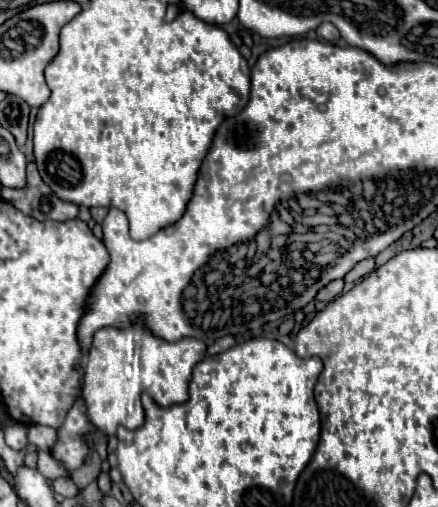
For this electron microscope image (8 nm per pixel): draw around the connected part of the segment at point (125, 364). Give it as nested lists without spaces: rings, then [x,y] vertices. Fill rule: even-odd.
[[[141,321],[117,329],[103,327],[95,333],[85,367],[83,399],[87,403],[89,421],[97,431],[113,435],[119,425],[137,429],[143,423],[141,393],[147,391],[155,403],[169,407],[189,399],[189,381],[193,367],[207,355],[207,345],[199,339],[185,337],[169,343],[151,333]]]

